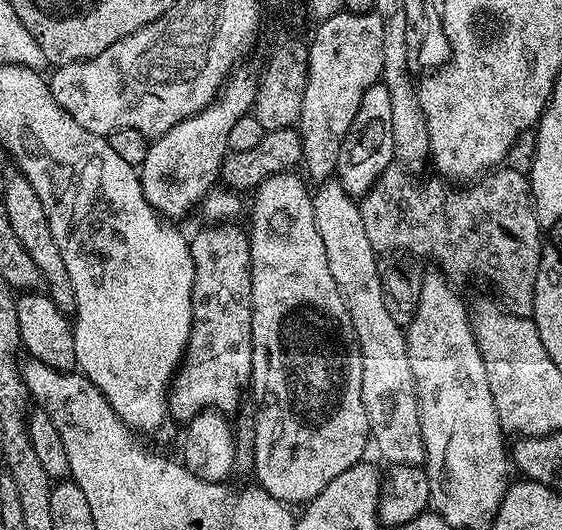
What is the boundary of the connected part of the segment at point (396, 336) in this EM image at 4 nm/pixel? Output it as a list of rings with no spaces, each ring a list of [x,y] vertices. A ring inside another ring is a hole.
[[[334,178],[321,181],[313,189],[312,195],[316,214],[316,230],[328,254],[328,270],[332,270],[332,279],[335,280],[344,298],[344,306],[348,306],[348,318],[352,318],[352,326],[356,330],[356,342],[360,346],[360,366],[364,366],[364,382],[362,383],[364,410],[368,410],[370,439],[373,447],[378,447],[378,452],[387,460],[387,465],[425,465],[426,455],[420,430],[420,406],[416,394],[416,378],[412,378],[412,366],[408,363],[406,334],[399,318],[388,314],[384,290],[381,288],[380,277],[377,273],[379,257],[374,251],[372,242],[368,242],[368,233],[364,230],[364,218],[360,218],[358,209],[359,201],[346,193],[344,186],[340,186]]]

